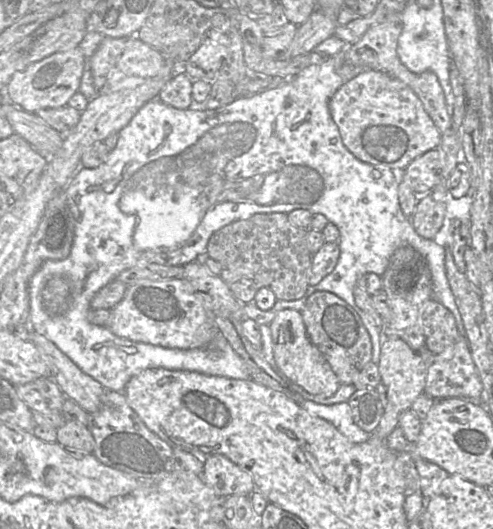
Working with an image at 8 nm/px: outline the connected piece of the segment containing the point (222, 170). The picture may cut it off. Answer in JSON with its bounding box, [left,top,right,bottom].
[28,53,465,392]

